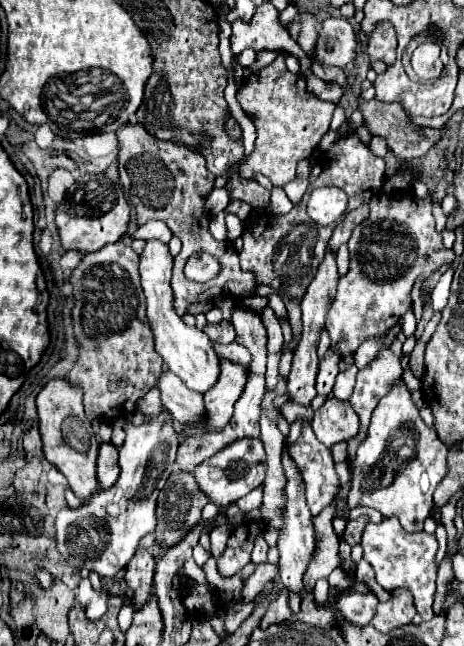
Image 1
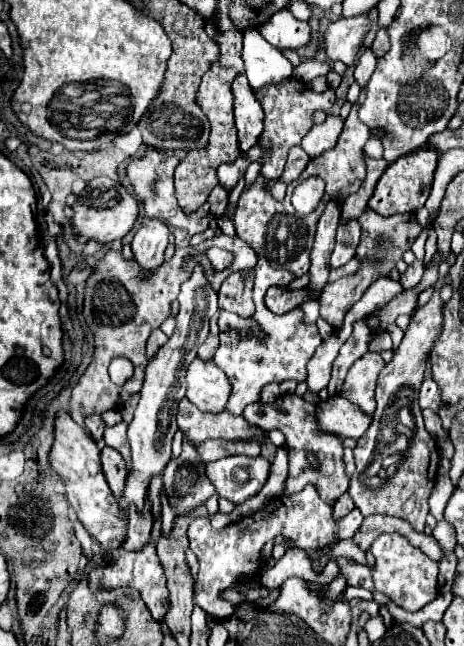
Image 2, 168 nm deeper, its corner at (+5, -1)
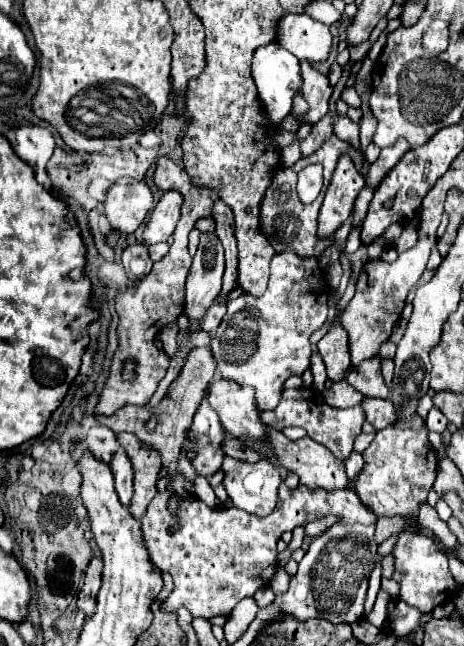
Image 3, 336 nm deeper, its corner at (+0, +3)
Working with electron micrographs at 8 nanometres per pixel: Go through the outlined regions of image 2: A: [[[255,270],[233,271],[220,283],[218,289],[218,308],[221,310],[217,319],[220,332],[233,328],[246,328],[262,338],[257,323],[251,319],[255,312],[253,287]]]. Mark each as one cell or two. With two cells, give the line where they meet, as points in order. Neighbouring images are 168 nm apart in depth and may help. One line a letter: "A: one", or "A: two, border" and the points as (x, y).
A: two, border (221, 310), (223, 308), (244, 318), (250, 318)

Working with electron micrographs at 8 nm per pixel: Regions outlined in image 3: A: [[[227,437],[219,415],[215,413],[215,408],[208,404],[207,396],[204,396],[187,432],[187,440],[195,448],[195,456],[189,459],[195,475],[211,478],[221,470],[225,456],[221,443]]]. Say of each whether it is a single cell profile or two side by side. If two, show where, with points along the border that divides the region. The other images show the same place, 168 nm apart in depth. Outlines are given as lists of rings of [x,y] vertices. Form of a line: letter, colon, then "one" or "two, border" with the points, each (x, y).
A: one

